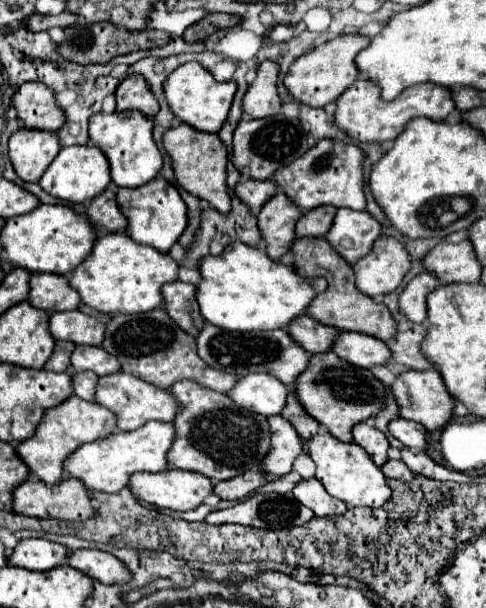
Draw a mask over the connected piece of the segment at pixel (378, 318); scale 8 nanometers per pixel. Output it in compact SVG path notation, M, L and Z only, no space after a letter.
M295 238L291 244L291 254L293 254L293 268L297 274L301 274L303 278L325 278L327 280L327 290L319 292L313 298L313 304L309 304L305 310L313 320L325 326L333 326L343 332L367 334L383 342L389 342L389 338L393 338L395 320L391 318L391 312L385 308L383 302L377 304L365 298L359 290L355 290L353 268L323 238Z

